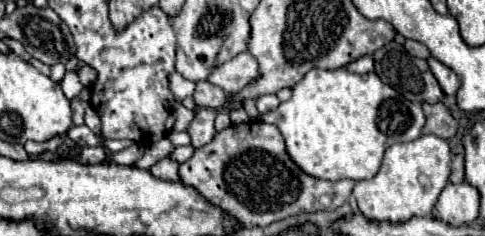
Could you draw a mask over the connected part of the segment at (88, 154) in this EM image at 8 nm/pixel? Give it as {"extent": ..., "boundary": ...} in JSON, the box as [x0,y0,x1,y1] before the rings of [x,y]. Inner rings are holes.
{"extent":[80,146,106,164],"boundary":[[[102,146],[82,148],[82,152],[80,152],[80,164],[100,164],[104,160],[106,160],[106,154],[104,154]]]}

